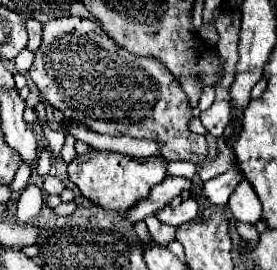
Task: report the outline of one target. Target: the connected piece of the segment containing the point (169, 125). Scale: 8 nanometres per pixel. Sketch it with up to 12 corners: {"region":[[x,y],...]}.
{"region":[[100,23],[44,25],[30,77],[66,119],[204,163],[170,71]]}

